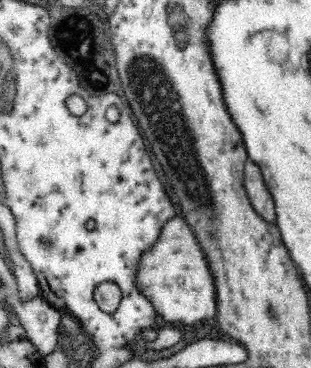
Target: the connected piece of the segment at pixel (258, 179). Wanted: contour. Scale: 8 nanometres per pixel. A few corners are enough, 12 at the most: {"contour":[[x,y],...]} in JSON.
{"contour":[[249,159],[244,186],[253,207],[275,223],[276,203],[260,165]]}

